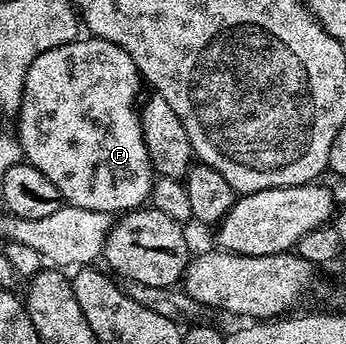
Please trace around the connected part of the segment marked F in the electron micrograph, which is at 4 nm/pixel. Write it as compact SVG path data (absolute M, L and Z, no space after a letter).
M81 36L50 51L42 51L30 63L18 114L20 151L27 164L38 167L58 187L67 204L86 211L123 215L130 209L141 208L151 198L154 170L140 122L140 85L142 78L134 59L130 59L121 45L101 37Z

